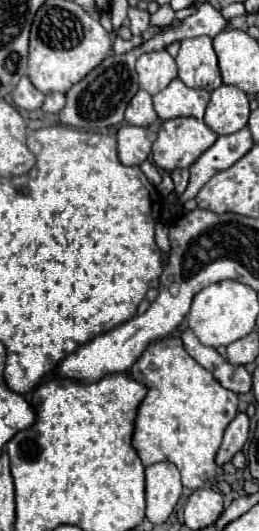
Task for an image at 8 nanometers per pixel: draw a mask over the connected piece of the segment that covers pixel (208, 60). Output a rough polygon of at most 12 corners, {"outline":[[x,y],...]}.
{"outline":[[208,36],[182,40],[178,78],[190,88],[196,70],[208,64],[216,72],[208,92],[222,84],[212,40]]}

